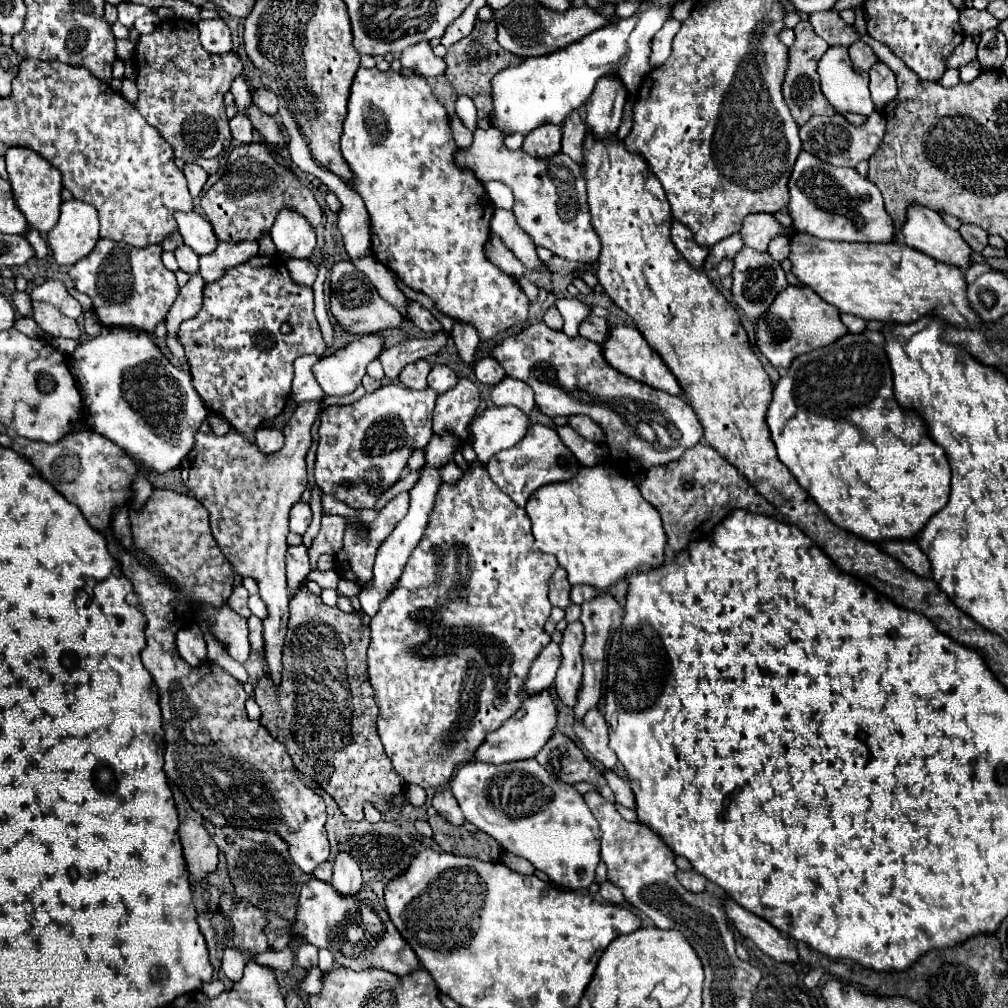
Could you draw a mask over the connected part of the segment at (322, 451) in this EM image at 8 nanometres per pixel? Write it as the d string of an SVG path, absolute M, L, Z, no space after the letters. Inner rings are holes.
M386 384L372 394L364 394L354 404L328 406L322 412L314 468L322 494L332 494L358 510L372 508L402 478L408 456L414 450L424 450L434 436L432 410L436 396L432 388L410 390L402 384Z

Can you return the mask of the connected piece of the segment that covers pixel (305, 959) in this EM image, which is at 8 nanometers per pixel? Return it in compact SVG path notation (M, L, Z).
M300 944L296 948L296 964L304 970L310 970L314 964L318 964L318 948L312 944Z

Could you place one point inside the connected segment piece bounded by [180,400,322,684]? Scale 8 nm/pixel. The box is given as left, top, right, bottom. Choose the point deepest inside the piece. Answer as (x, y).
(248, 494)

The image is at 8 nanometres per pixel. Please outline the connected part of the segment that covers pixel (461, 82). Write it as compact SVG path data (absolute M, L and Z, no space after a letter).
M478 20L474 26L474 32L466 38L462 38L460 42L452 44L448 48L446 54L446 78L450 80L450 84L454 86L456 94L466 94L474 100L476 110L478 110L478 126L480 128L490 128L490 90L492 90L492 76L500 70L500 68L508 68L508 66L518 66L522 62L520 56L514 56L510 52L506 52L498 42L496 42L496 22L494 20Z

